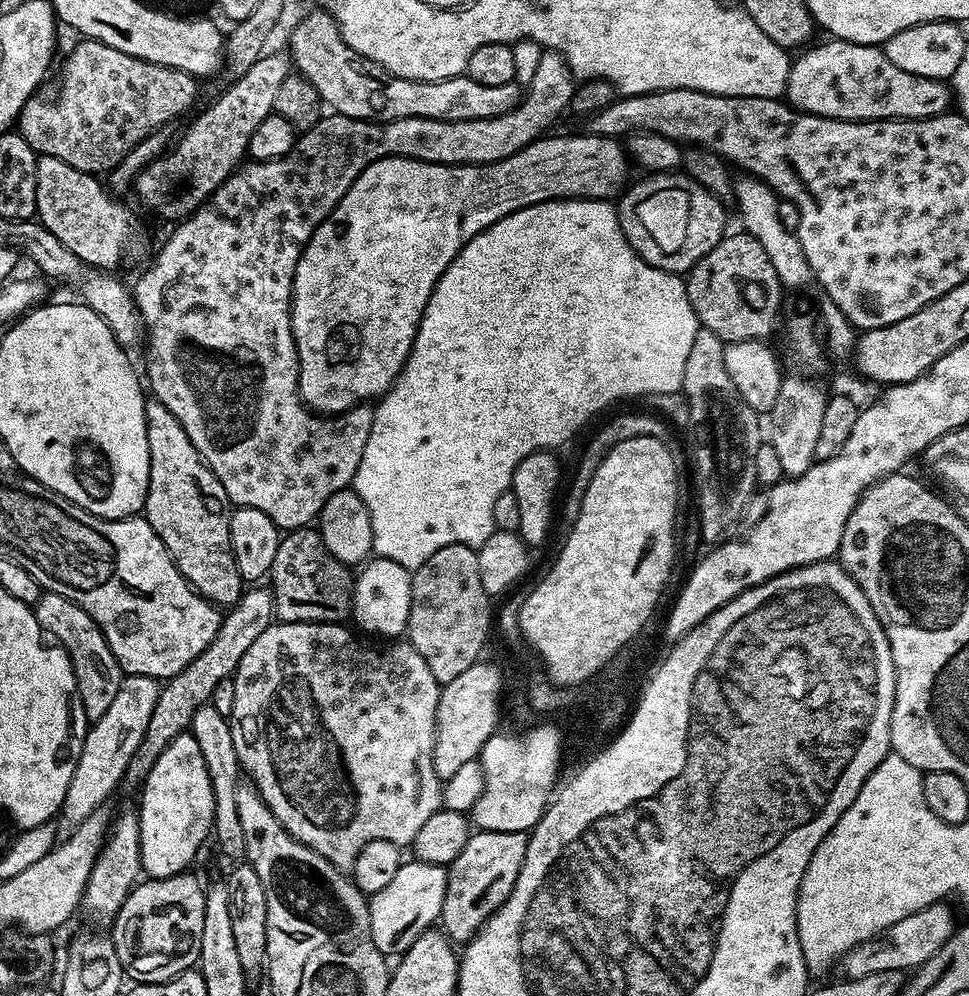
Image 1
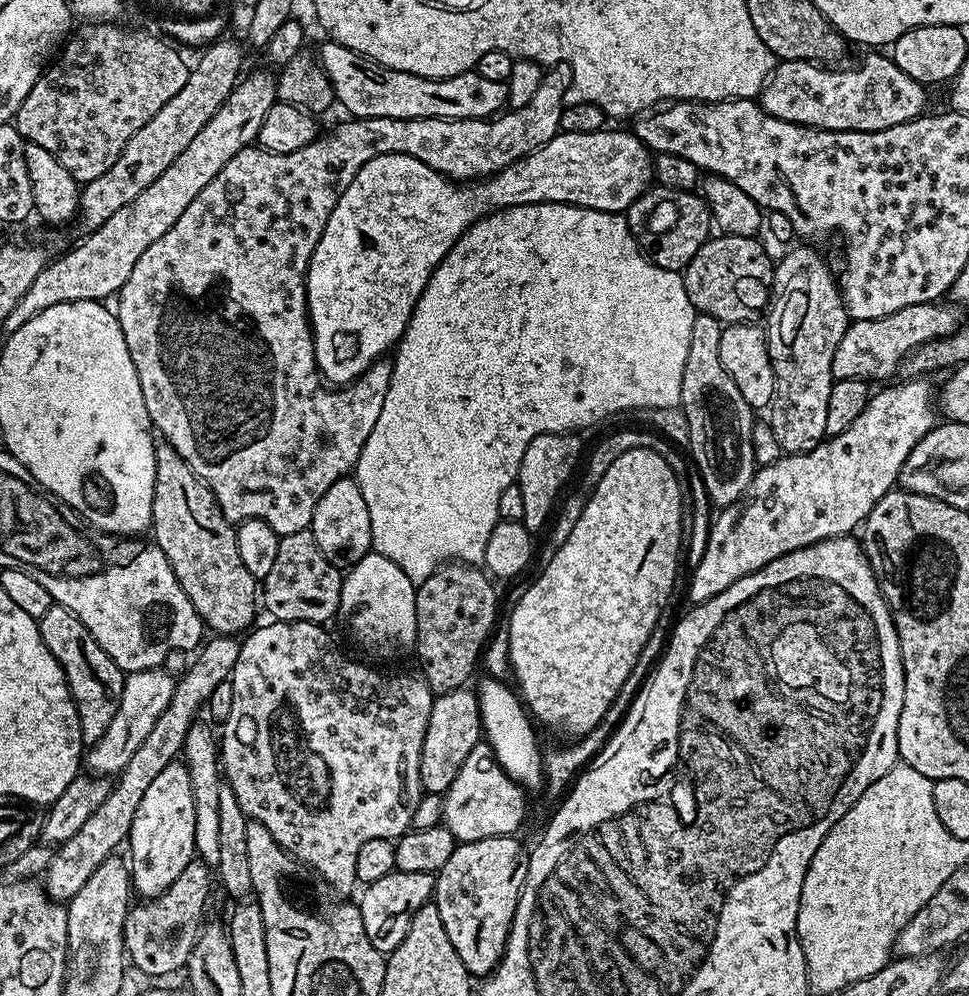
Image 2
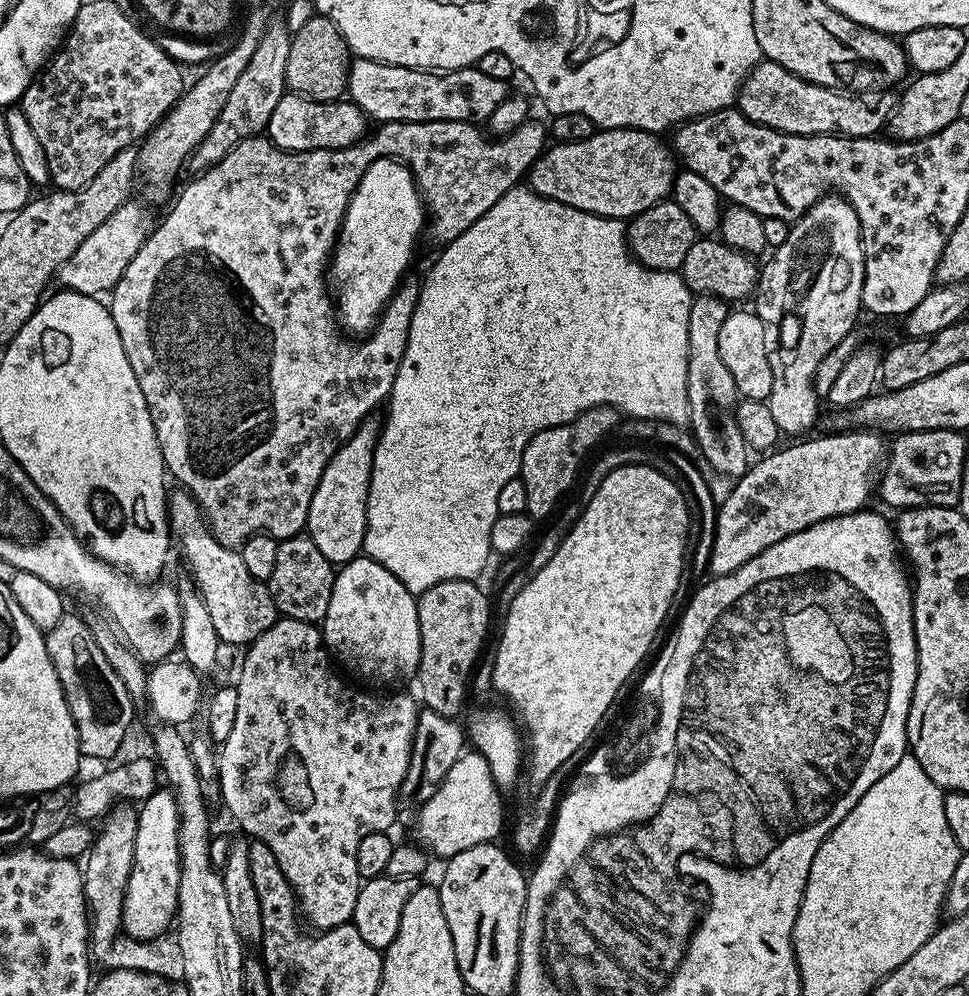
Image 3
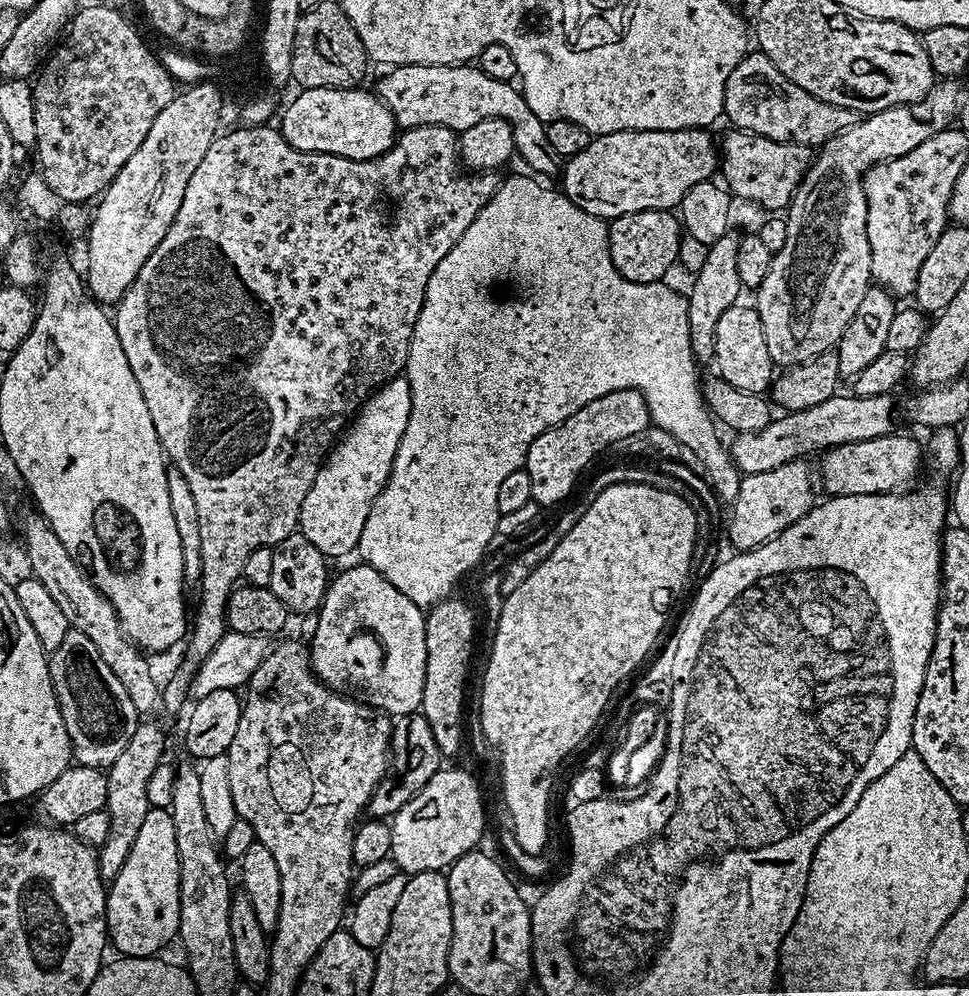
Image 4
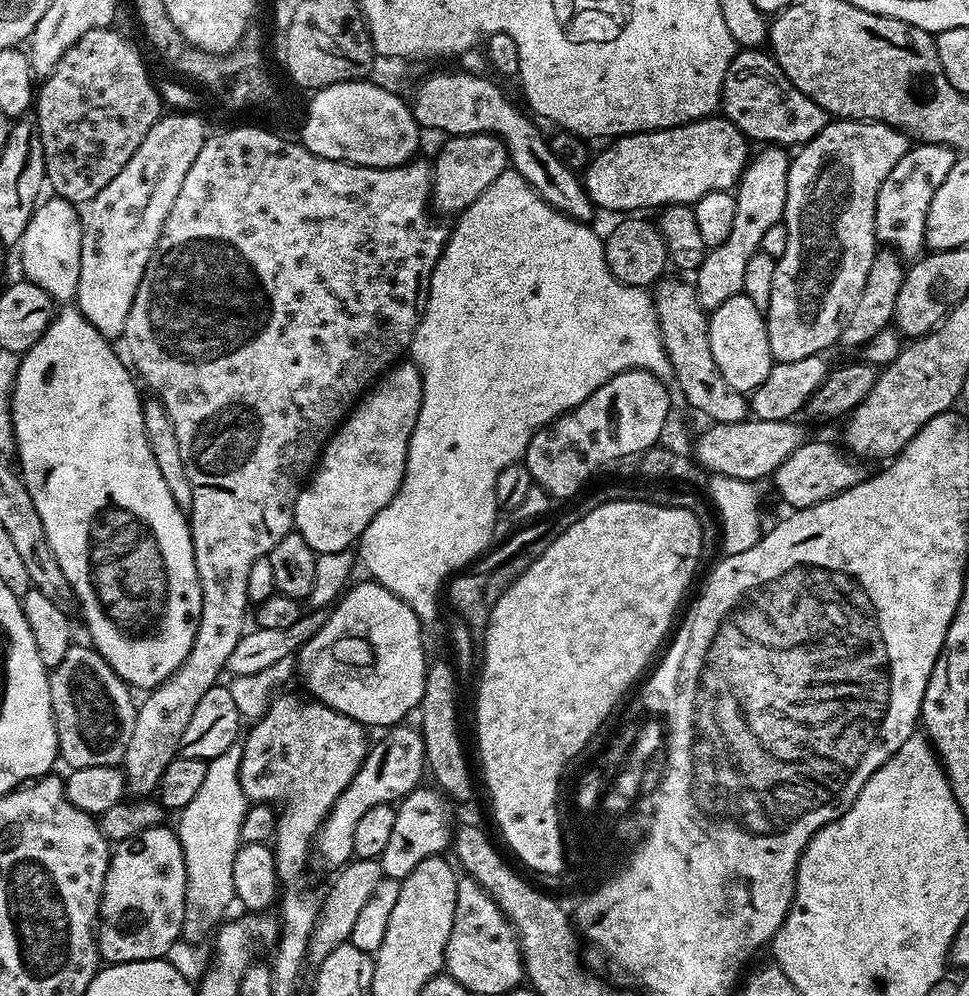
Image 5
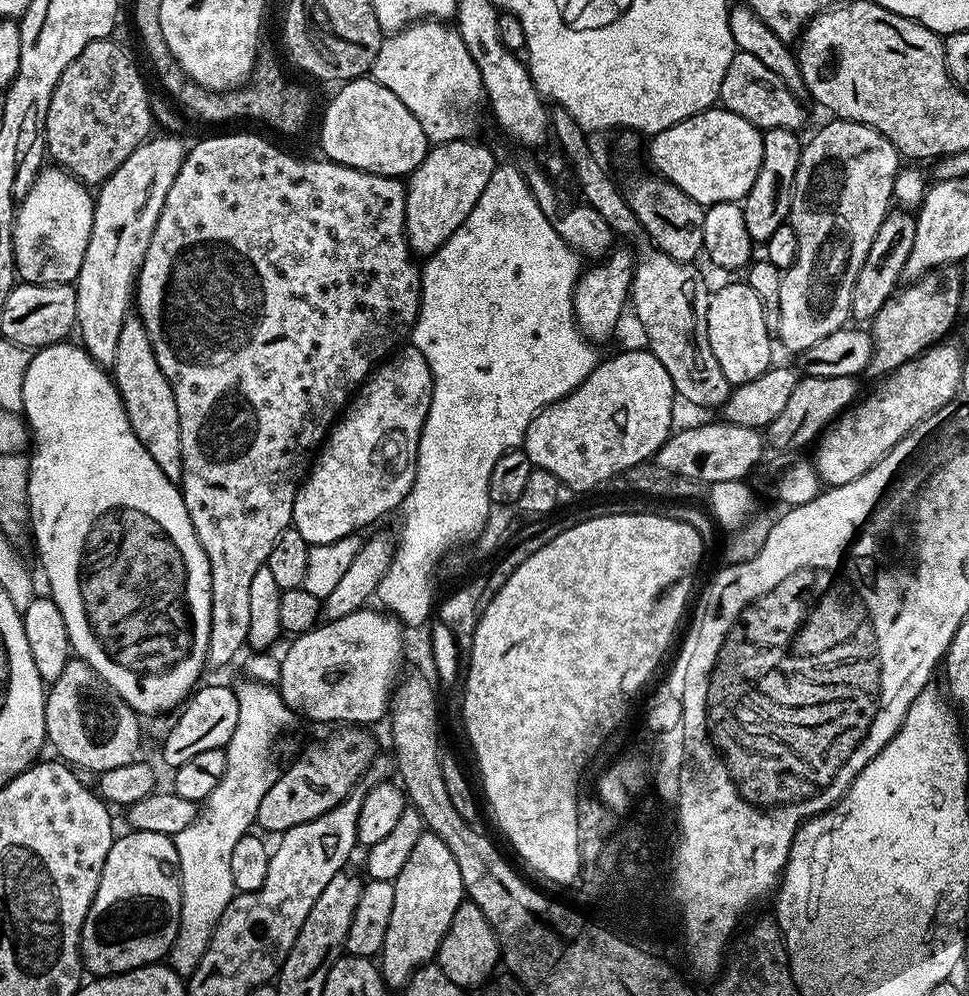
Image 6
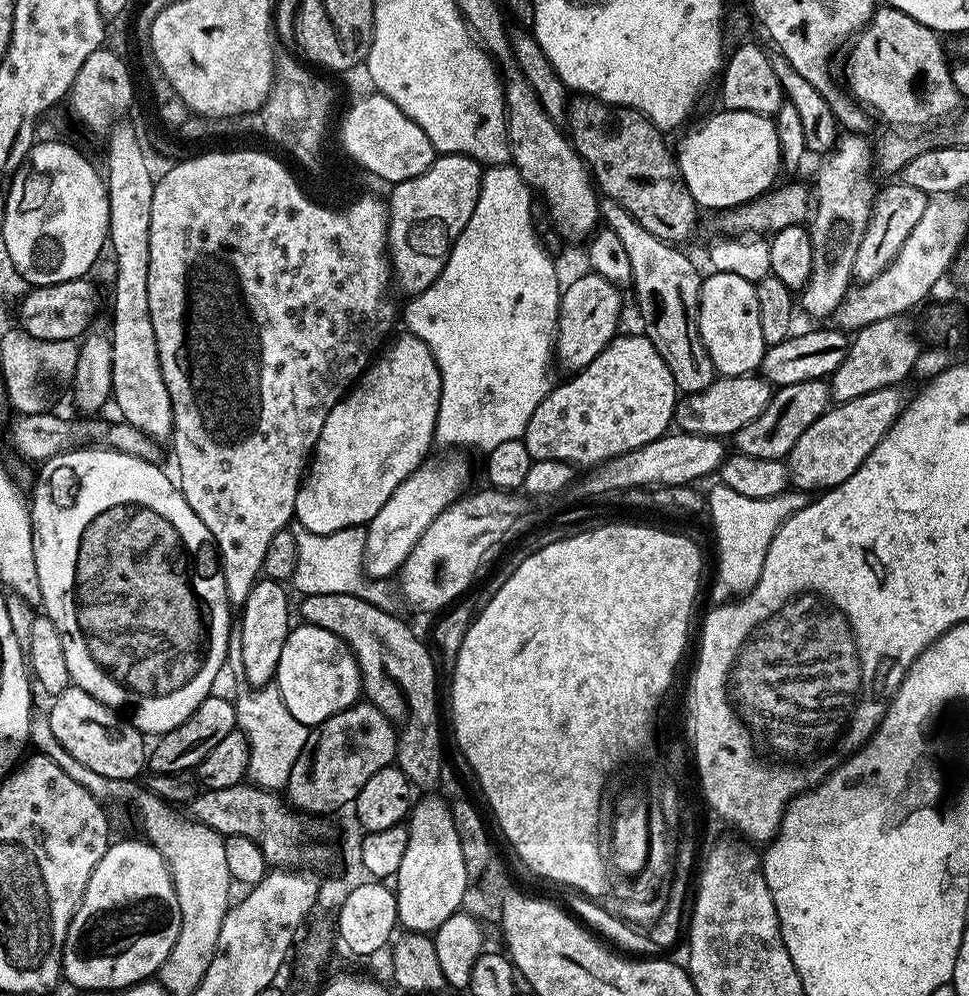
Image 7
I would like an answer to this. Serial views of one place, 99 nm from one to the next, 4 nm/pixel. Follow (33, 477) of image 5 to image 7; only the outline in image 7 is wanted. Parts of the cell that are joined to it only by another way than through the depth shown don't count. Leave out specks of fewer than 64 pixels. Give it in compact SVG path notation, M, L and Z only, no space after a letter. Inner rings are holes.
M77 446L67 452L59 452L58 455L51 456L49 460L43 461L43 463L39 465L40 472L38 468L38 471L35 473L34 483L31 485L31 487L33 486L32 494L30 490L34 561L38 568L38 586L41 587L40 604L42 605L43 615L48 616L50 622L54 622L54 626L58 626L58 634L62 638L62 651L66 654L66 670L70 670L72 684L75 685L75 687L86 690L86 694L98 698L98 702L102 702L106 707L114 708L117 712L126 714L127 719L132 721L133 726L137 730L152 738L159 738L163 736L165 732L182 726L182 722L186 722L186 718L190 718L190 714L194 714L194 710L198 710L198 706L205 698L213 695L215 688L212 687L217 687L218 684L216 680L218 668L224 665L227 658L228 635L234 627L234 614L230 609L228 595L226 594L224 575L220 569L220 557L216 551L216 544L212 540L210 530L206 530L206 525L203 524L202 518L198 518L198 514L194 514L194 510L190 510L186 498L180 492L179 487L174 483L173 477L171 480L158 465L159 463L151 460L143 460L141 456L131 456L130 454L119 452L113 448L105 448L103 446Z

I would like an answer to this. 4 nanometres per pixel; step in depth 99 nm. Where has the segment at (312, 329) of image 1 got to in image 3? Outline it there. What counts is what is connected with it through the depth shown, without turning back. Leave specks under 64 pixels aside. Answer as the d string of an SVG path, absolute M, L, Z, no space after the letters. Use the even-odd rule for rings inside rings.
M605 128L582 142L553 143L532 164L526 177L527 187L539 196L566 206L627 221L650 206L669 199L678 160L673 149L660 140L663 139L657 133L637 128ZM375 160L352 192L330 257L330 288L345 333L367 334L375 328L397 288L409 275L416 243L420 236L422 240L425 228L424 201L410 169L398 160Z

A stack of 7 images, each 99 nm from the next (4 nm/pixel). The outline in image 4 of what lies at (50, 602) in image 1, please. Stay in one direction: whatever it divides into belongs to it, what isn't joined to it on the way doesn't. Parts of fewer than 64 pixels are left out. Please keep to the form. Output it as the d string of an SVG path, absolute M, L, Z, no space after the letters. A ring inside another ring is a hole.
M68 631L58 650L48 656L48 669L62 722L66 722L66 734L70 734L73 761L77 765L108 769L114 758L126 750L126 742L130 742L138 723L138 713L134 702L130 702L130 694L126 694L122 682L114 678L94 642L81 632Z

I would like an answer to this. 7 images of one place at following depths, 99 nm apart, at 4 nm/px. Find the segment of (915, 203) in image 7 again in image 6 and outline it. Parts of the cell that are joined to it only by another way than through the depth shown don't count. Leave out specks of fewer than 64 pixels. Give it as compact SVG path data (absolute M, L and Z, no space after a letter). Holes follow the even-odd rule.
M908 210L889 211L882 226L878 226L878 234L874 234L874 242L870 242L870 254L866 254L862 270L858 270L858 278L854 282L854 294L850 294L853 321L872 321L874 314L878 314L878 310L882 310L882 306L886 306L886 302L897 291L904 275L906 258L910 258L910 250L914 250L915 233L916 218Z

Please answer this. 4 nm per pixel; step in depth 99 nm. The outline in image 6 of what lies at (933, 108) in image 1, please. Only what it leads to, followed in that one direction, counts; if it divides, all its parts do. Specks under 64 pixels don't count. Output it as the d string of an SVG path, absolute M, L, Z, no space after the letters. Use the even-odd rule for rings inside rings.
M737 51L726 70L726 78L722 78L722 90L720 91L719 103L723 107L729 108L738 118L746 118L755 128L761 130L765 128L791 128L800 130L804 124L804 108L800 105L801 97L797 93L791 92L786 86L786 82L778 74L773 74L767 66L762 66L758 58L749 52Z

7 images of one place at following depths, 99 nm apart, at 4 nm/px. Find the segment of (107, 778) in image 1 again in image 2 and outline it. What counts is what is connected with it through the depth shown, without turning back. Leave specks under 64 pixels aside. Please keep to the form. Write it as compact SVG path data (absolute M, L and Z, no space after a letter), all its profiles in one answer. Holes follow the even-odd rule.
M147 668L142 671L127 673L122 686L122 698L118 702L118 714L114 714L106 734L98 738L98 742L91 745L86 752L86 764L88 764L96 776L111 777L118 774L130 762L130 754L142 746L146 734L150 734L150 729L154 727L154 722L158 722L158 714L166 710L166 706L172 697L172 686L174 676L164 672L162 668Z

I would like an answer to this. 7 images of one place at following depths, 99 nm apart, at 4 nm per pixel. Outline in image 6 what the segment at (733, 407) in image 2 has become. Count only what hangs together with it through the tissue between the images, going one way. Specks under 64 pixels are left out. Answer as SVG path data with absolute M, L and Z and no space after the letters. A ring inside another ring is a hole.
M765 128L762 132L762 166L754 186L744 195L742 207L746 230L753 242L767 242L770 234L778 230L791 217L794 178L798 174L802 140L791 128Z

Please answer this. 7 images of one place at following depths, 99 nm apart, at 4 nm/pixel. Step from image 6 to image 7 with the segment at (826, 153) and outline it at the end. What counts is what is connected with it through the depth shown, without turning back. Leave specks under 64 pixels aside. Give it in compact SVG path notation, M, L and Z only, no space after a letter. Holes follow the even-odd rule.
M844 134L836 141L832 151L823 157L824 160L816 168L816 177L810 180L810 200L814 207L810 212L810 223L807 225L810 242L814 246L814 270L808 279L808 285L798 296L798 304L812 316L831 317L836 307L847 294L854 277L854 258L858 255L858 245L862 242L862 234L866 234L866 226L870 218L872 200L878 191L877 185L868 181L868 175L874 172L874 148L869 137L864 134Z

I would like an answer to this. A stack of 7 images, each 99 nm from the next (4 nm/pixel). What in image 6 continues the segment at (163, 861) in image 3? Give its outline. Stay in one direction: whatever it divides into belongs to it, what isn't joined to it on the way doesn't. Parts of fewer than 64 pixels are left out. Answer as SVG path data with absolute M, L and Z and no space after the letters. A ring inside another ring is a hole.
M125 831L125 836L117 835L110 846L110 854L106 854L106 866L102 866L102 878L98 882L98 890L94 894L94 902L86 914L86 922L82 926L80 935L80 958L85 969L92 971L96 978L105 976L121 976L123 972L129 972L135 968L144 968L148 964L163 961L172 950L172 943L178 934L180 925L180 859L176 849L176 841L166 834L154 834L153 832Z

